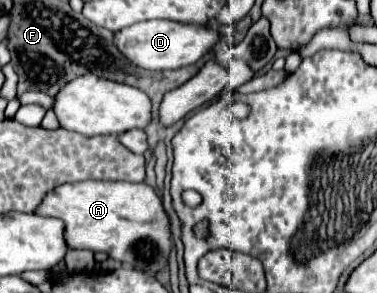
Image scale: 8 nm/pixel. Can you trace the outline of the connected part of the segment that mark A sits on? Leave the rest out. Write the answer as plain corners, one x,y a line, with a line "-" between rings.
84,180
62,184
46,194
36,214
64,220
70,248
104,252
122,262
126,268
136,268
154,276
168,268
168,258
174,248
170,216
166,214
156,190
146,182
132,184

